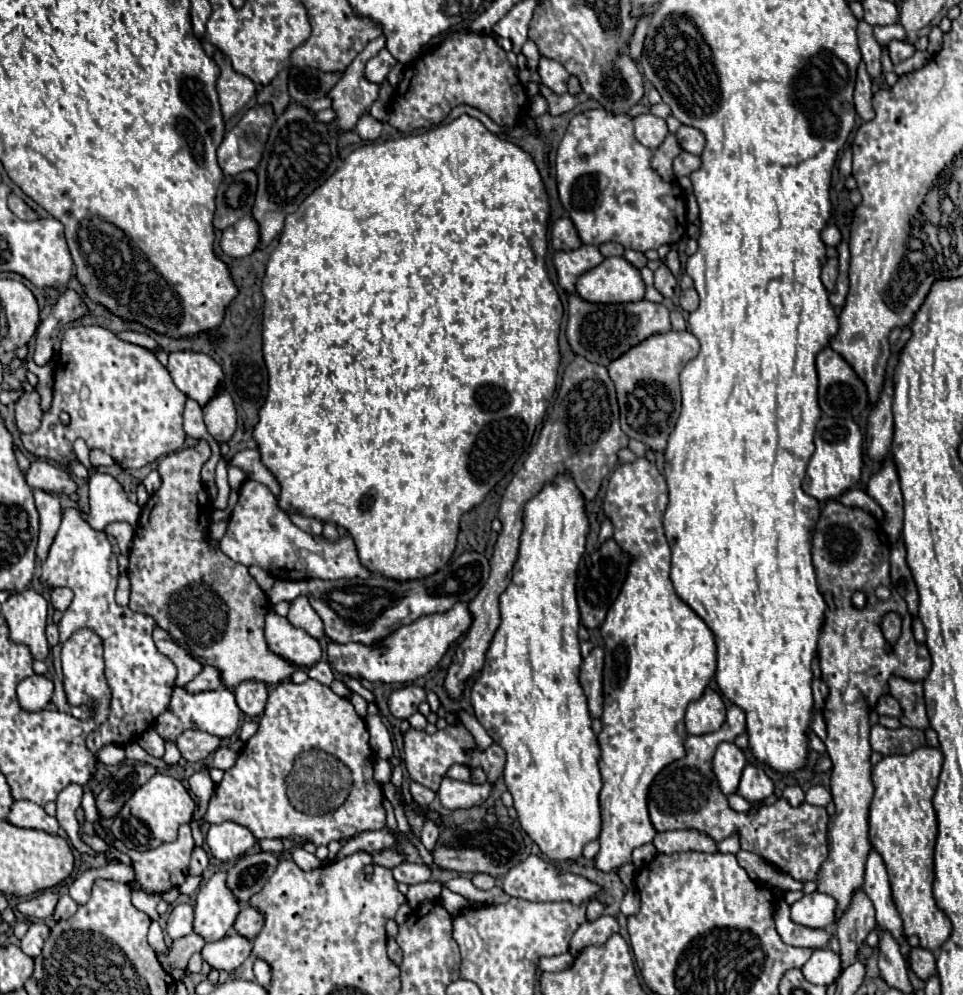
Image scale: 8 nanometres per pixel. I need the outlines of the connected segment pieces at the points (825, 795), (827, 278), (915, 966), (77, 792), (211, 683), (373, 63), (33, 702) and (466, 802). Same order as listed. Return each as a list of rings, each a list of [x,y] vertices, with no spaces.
[[[816,785],[816,787],[812,787],[812,789],[806,793],[806,801],[808,801],[810,805],[826,807],[826,805],[832,801],[832,795],[830,795],[830,791],[826,791],[824,787]]]
[[[828,259],[822,267],[822,283],[828,291],[834,291],[836,275],[838,275],[838,259]]]
[[[912,949],[910,951],[910,963],[912,963],[912,971],[922,979],[930,979],[936,973],[936,957],[932,951],[928,949]]]
[[[68,785],[56,799],[56,803],[58,803],[56,819],[64,827],[64,831],[68,833],[74,849],[78,849],[82,853],[88,845],[78,837],[78,821],[74,815],[76,809],[80,807],[80,801],[82,801],[82,787],[80,785]]]
[[[206,665],[206,667],[200,671],[200,675],[198,675],[194,681],[190,681],[190,685],[186,685],[184,689],[190,691],[190,693],[200,693],[200,691],[220,689],[220,685],[222,685],[222,681],[220,681],[220,671],[214,669],[214,667],[210,667],[210,665]]]
[[[382,49],[376,57],[372,57],[372,59],[366,63],[366,75],[368,75],[368,79],[370,79],[372,83],[382,83],[382,81],[386,79],[388,71],[390,71],[396,63],[398,63],[398,61],[396,61],[386,49]]]
[[[32,675],[18,683],[18,703],[24,711],[42,711],[52,697],[54,685],[44,675]]]
[[[450,777],[442,779],[442,785],[438,789],[440,803],[446,809],[470,809],[478,803],[482,803],[490,793],[490,784],[486,781],[484,785],[470,785],[462,783]]]

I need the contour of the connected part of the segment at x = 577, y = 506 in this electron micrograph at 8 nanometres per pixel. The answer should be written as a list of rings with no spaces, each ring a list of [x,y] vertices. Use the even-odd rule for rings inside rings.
[[[558,473],[552,483],[546,483],[538,495],[534,495],[526,505],[524,505],[524,515],[522,515],[522,535],[520,535],[520,549],[518,549],[518,559],[512,569],[512,581],[506,587],[506,591],[500,595],[500,627],[486,651],[486,661],[480,671],[479,678],[472,687],[472,707],[476,713],[476,719],[480,725],[488,731],[488,735],[502,745],[506,751],[506,767],[504,767],[504,781],[508,791],[514,797],[514,807],[518,811],[518,821],[522,829],[530,835],[530,839],[540,847],[540,851],[552,859],[552,861],[562,861],[562,859],[576,859],[584,845],[590,843],[592,839],[598,837],[600,833],[600,805],[598,805],[598,795],[602,789],[602,777],[600,777],[600,747],[598,739],[592,731],[592,719],[588,713],[586,705],[586,695],[582,693],[578,673],[582,665],[582,655],[580,655],[580,643],[578,643],[578,627],[580,627],[580,613],[576,605],[576,569],[580,563],[580,557],[584,555],[586,549],[586,535],[590,531],[588,515],[586,515],[586,501],[580,493],[580,489],[574,483],[574,477],[570,473]]]

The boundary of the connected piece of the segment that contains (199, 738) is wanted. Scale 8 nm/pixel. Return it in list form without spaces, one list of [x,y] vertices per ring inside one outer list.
[[[184,731],[176,737],[176,745],[188,763],[206,761],[222,741],[204,731]]]

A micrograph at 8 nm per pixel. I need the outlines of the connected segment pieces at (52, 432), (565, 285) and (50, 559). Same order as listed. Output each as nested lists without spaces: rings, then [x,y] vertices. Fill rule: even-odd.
[[[70,327],[62,337],[60,359],[54,371],[54,397],[52,407],[44,413],[42,425],[30,435],[20,435],[22,445],[28,453],[40,459],[54,459],[60,465],[68,465],[74,459],[74,441],[80,437],[90,449],[102,449],[108,453],[122,469],[142,469],[162,455],[178,451],[184,447],[186,433],[182,429],[182,411],[186,395],[174,385],[166,367],[156,359],[156,355],[140,345],[126,343],[118,339],[112,331],[104,327]],[[66,411],[70,415],[70,425],[62,425],[58,413]]]
[[[580,245],[574,251],[558,251],[554,255],[554,267],[558,273],[558,283],[564,291],[576,293],[576,279],[588,269],[600,265],[604,261],[602,253],[594,245]]]
[[[64,509],[62,523],[50,545],[48,557],[40,563],[40,583],[44,587],[68,587],[74,591],[74,601],[58,627],[60,643],[66,643],[76,629],[86,627],[98,633],[104,647],[104,675],[112,691],[112,703],[106,723],[86,737],[86,747],[92,753],[108,743],[124,747],[140,739],[142,731],[152,727],[156,717],[168,709],[176,679],[174,663],[166,655],[158,653],[152,641],[152,631],[156,627],[154,619],[144,613],[134,613],[128,607],[120,607],[114,601],[120,575],[116,555],[120,553],[112,536],[108,541],[108,535],[92,529],[76,509]]]

